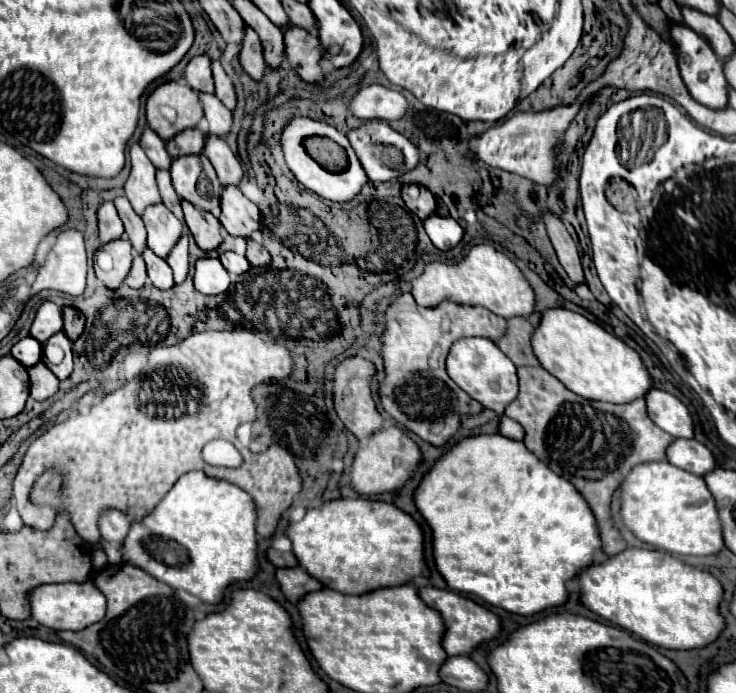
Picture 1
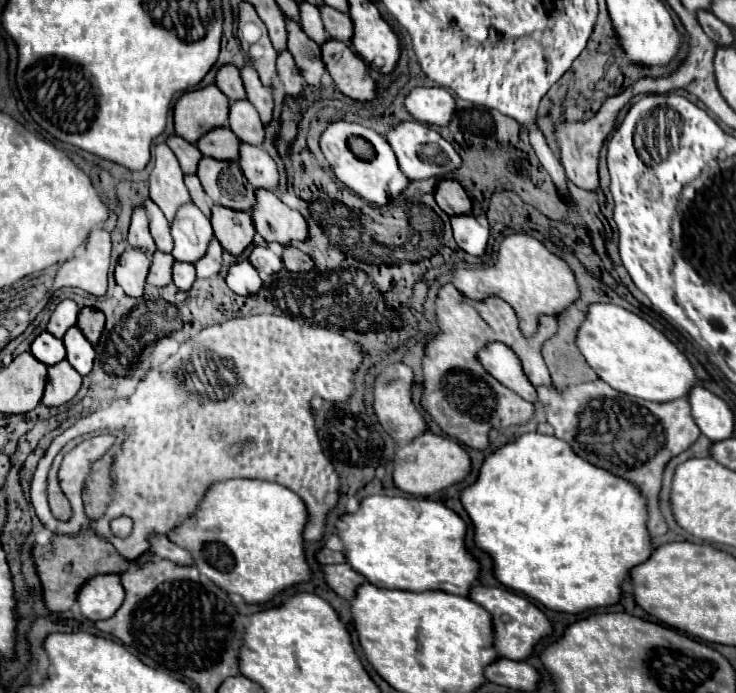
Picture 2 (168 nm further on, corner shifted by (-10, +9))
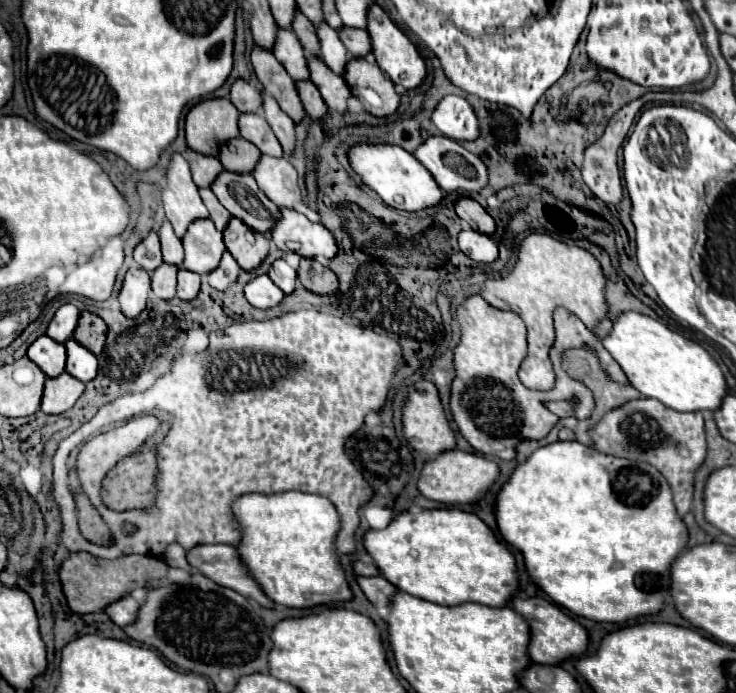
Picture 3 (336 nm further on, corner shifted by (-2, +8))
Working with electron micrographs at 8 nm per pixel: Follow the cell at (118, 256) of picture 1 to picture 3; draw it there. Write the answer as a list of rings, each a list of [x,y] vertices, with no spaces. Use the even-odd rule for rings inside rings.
[[[139,267],[129,269],[125,275],[125,281],[123,281],[123,289],[119,293],[119,303],[121,303],[123,315],[129,319],[139,315],[147,307],[149,291],[151,291],[149,273]]]

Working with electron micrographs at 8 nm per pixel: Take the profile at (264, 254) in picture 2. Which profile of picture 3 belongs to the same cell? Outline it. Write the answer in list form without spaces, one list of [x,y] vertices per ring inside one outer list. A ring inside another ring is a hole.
[[[277,259],[269,271],[269,277],[273,279],[273,283],[277,287],[281,287],[285,293],[293,293],[297,287],[297,271],[293,267],[289,267],[283,259]]]

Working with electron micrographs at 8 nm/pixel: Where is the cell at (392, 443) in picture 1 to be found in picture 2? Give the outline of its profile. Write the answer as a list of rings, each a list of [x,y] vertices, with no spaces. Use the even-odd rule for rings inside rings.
[[[423,432],[415,440],[401,444],[395,448],[393,462],[393,484],[415,496],[429,496],[433,492],[439,492],[453,482],[459,482],[469,472],[469,456],[461,448],[461,444],[453,438],[443,438],[433,432]]]

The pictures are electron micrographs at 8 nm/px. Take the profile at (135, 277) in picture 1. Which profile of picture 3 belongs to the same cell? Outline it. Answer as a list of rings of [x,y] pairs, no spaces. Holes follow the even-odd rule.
[[[163,263],[151,277],[151,291],[157,299],[169,301],[177,295],[177,267]]]

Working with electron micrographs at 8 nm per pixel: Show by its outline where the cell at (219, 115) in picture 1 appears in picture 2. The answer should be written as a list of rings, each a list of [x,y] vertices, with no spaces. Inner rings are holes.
[[[247,100],[231,102],[227,126],[235,132],[235,136],[239,136],[239,140],[247,144],[259,146],[263,142],[263,122],[259,120],[257,110]]]

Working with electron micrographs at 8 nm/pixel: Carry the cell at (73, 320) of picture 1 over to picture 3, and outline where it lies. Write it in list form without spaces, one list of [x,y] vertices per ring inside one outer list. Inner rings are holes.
[[[83,311],[79,325],[75,329],[75,341],[81,343],[83,347],[87,347],[91,353],[101,355],[103,347],[105,347],[105,339],[107,339],[105,321],[89,311]]]

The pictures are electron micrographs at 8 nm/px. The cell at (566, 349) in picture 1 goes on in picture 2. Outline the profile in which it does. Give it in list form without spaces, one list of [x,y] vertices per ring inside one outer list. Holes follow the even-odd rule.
[[[589,304],[575,334],[575,346],[603,382],[635,398],[651,402],[685,398],[697,382],[691,364],[673,342],[637,314],[615,304]]]

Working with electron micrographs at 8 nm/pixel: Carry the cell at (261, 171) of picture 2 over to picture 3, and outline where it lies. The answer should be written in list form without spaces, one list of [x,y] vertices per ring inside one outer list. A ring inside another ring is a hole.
[[[263,155],[251,175],[255,177],[259,189],[281,209],[293,209],[297,203],[303,203],[299,175],[287,159]]]

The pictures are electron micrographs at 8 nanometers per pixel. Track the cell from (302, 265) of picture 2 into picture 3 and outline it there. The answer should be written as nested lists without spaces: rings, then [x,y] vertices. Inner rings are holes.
[[[301,259],[299,281],[303,287],[307,287],[309,291],[319,293],[319,295],[333,295],[339,291],[337,275],[315,259]]]

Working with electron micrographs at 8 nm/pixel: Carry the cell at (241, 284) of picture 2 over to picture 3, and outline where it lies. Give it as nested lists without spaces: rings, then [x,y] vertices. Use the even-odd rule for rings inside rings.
[[[259,275],[245,285],[245,297],[253,307],[269,309],[279,305],[285,299],[285,293],[267,275]]]

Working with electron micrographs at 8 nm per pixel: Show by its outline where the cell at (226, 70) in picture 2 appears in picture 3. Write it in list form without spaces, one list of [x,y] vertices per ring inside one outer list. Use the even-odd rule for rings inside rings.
[[[239,79],[231,87],[231,101],[241,113],[259,113],[263,107],[261,91],[251,83]]]

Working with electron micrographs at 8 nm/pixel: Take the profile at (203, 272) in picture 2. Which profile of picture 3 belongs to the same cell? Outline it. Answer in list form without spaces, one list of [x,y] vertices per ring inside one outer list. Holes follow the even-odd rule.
[[[225,253],[219,269],[215,269],[211,275],[207,275],[207,283],[219,291],[225,291],[231,287],[231,283],[237,281],[239,273],[241,273],[239,263],[235,263],[235,259],[229,253]]]

